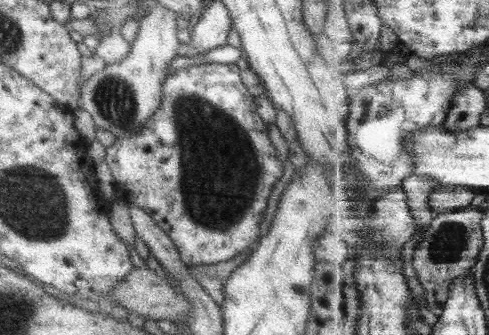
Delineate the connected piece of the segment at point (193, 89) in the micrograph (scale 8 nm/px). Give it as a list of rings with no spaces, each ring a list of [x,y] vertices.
[[[202,63],[191,65],[179,70],[173,70],[167,76],[161,94],[161,104],[156,113],[149,117],[147,124],[141,126],[139,132],[131,136],[117,138],[112,146],[106,148],[106,162],[112,171],[114,189],[127,203],[131,203],[147,210],[157,225],[169,235],[176,245],[180,258],[189,267],[211,265],[219,261],[229,261],[248,247],[254,247],[260,235],[260,225],[263,215],[267,211],[267,203],[275,184],[283,175],[283,163],[277,157],[276,148],[269,137],[268,124],[263,122],[255,108],[255,98],[241,79],[241,69],[237,64]]]

